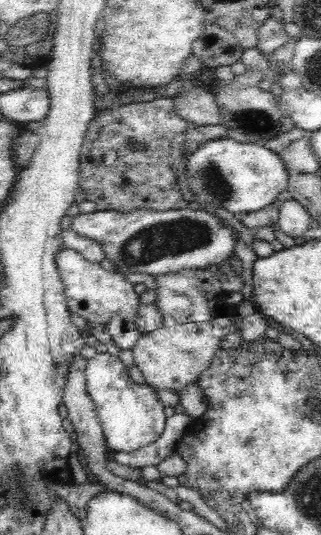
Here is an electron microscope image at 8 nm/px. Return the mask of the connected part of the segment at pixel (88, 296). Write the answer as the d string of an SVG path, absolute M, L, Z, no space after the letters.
M63 246L56 253L56 265L63 286L66 303L70 305L70 313L82 315L92 325L108 323L110 341L120 349L132 349L136 341L142 337L142 333L136 328L135 317L139 306L139 294L134 290L134 284L128 282L118 272L110 272L103 269L100 264L92 263L82 257L80 253Z

